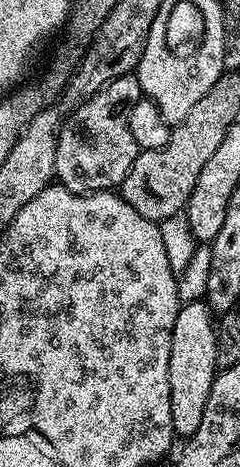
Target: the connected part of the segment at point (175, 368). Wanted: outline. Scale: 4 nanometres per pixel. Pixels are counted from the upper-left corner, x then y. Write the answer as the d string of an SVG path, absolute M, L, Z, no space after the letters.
M197 298L182 303L171 330L171 362L169 363L169 381L171 382L171 422L178 437L193 436L202 421L206 409L207 396L212 382L217 376L217 347L215 346L214 313L210 312L204 299Z

